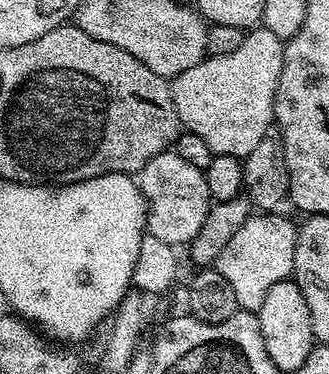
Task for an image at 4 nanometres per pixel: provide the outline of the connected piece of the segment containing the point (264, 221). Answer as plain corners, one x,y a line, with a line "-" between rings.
253,213
246,223
239,225
235,237
219,253
215,269
235,289
240,310
255,313
263,305
267,289
292,276
296,244
297,227
281,213

